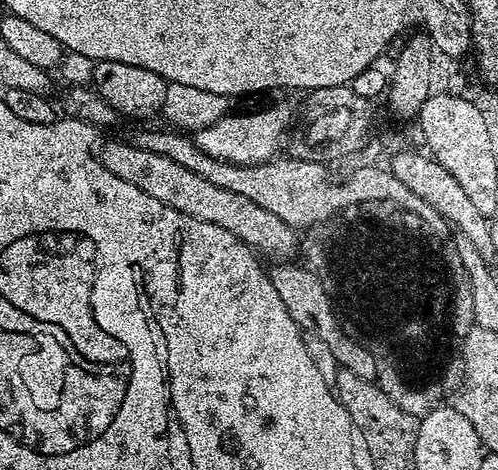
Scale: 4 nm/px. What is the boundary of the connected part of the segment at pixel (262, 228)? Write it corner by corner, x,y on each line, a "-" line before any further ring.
113,139
101,149
99,146
98,156
102,167
106,167
110,175
118,175
118,179
134,183
138,191
146,191
150,199
158,199
158,203
166,203
166,207
174,207
174,211
182,211
194,219
202,219
202,223
214,223
222,227
222,231
230,231
230,235
257,254
273,253
280,257
276,259
288,259
296,249
297,234
291,225
282,223
278,215
270,215
270,211
234,191
214,187
214,183
174,163
174,159
166,159
166,155
154,155
154,151
142,151
142,147
130,147
125,141

